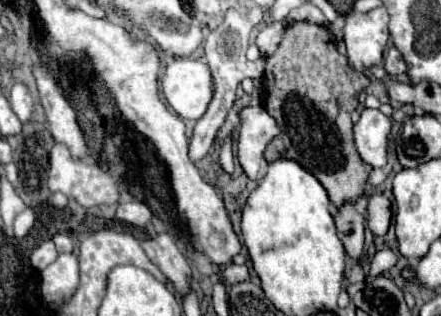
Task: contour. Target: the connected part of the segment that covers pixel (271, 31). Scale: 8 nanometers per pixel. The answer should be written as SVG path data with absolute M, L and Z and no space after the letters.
M270 23L259 33L255 44L263 57L267 57L276 51L284 34L284 30L284 23Z

